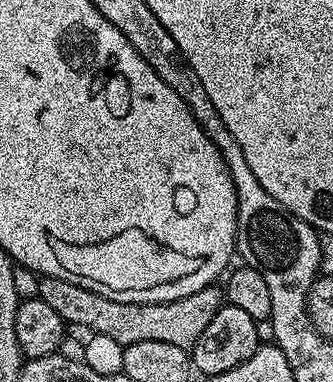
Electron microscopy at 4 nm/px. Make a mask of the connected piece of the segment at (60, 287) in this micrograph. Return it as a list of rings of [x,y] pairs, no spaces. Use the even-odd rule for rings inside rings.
[[[40,276],[40,285],[36,296],[46,306],[51,306],[69,325],[77,324],[80,328],[89,328],[92,334],[106,334],[106,338],[114,338],[119,344],[134,342],[171,342],[173,346],[182,346],[189,350],[202,338],[206,326],[214,319],[214,314],[224,307],[226,292],[223,287],[208,284],[202,290],[194,290],[194,294],[186,294],[186,298],[178,298],[170,302],[114,302],[110,298],[102,298],[102,294],[94,294],[94,290],[86,290],[82,286],[74,286],[66,282],[66,278]]]

